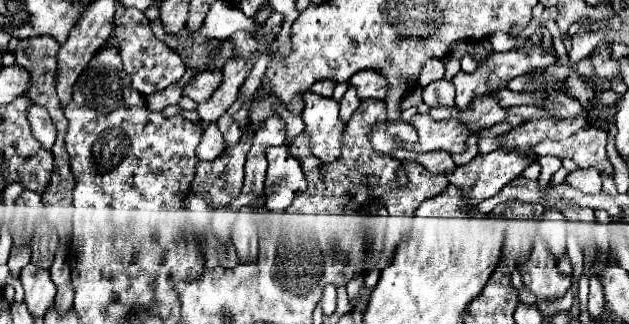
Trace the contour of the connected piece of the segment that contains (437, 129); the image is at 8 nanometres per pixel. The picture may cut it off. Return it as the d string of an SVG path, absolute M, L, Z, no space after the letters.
M414 114L410 124L418 132L416 144L400 144L410 152L444 150L448 154L462 154L466 150L468 128L456 120L432 120L430 114Z

